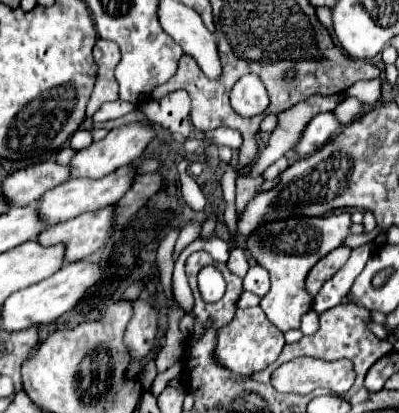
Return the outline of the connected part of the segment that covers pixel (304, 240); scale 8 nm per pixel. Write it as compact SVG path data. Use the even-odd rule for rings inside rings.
M339 212L325 218L289 218L271 222L247 238L249 252L271 274L271 290L261 298L261 308L269 322L281 332L299 328L301 316L313 308L313 298L305 286L307 272L331 250L343 246L347 236L351 236L351 214Z

